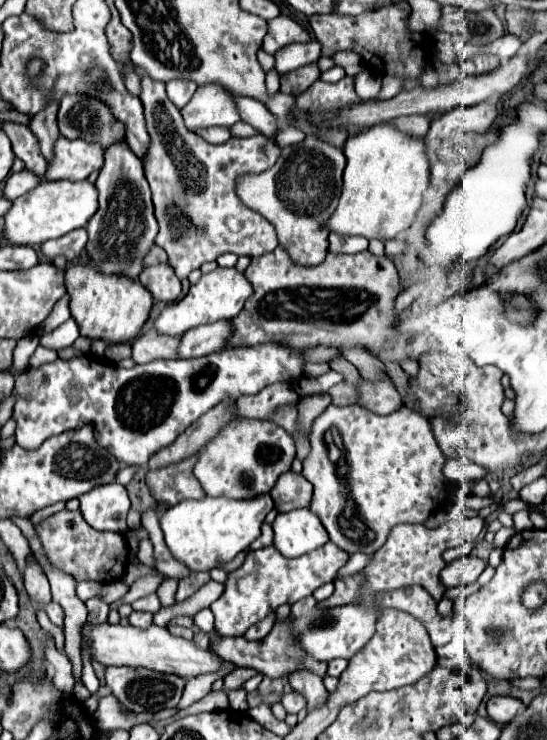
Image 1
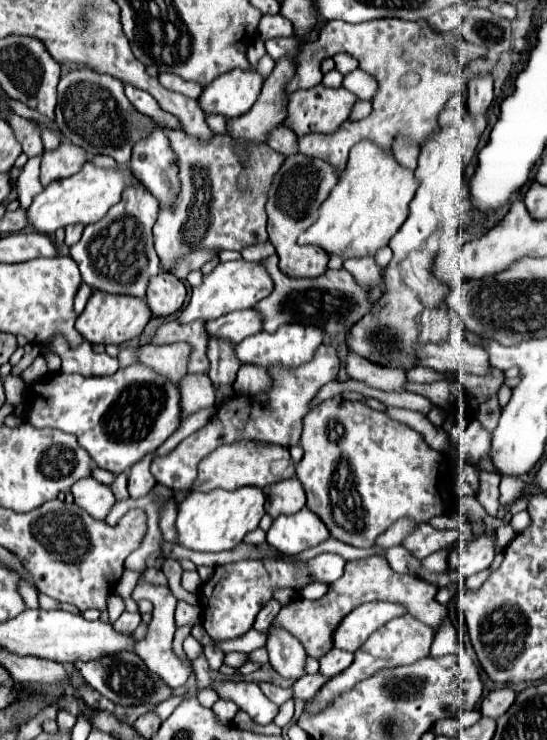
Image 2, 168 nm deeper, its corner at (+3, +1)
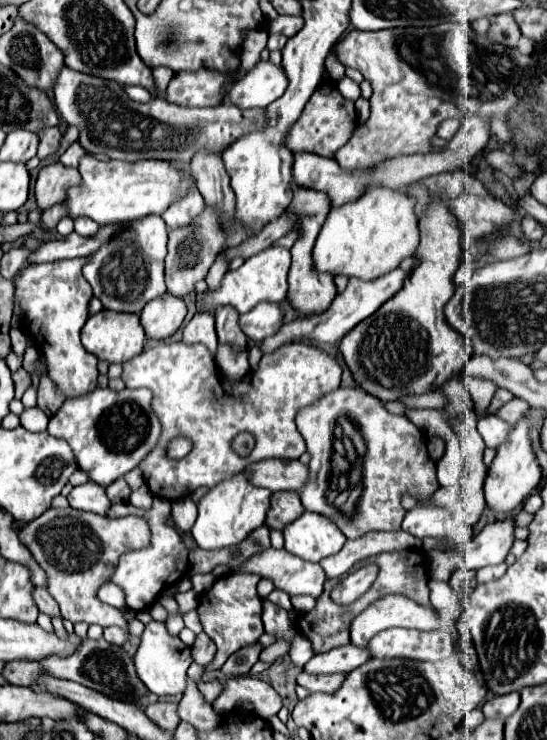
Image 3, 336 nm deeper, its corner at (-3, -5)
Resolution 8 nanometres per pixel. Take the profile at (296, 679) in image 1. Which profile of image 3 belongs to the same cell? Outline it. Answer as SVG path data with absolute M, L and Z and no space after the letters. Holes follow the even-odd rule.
M263 599L263 613L261 613L261 619L263 619L263 627L267 633L275 633L277 639L287 639L291 641L295 637L295 629L291 627L289 623L289 617L287 617L287 611L279 605L273 605L269 599Z

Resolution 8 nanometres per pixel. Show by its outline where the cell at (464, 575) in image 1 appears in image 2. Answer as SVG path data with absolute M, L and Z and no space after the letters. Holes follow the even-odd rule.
M483 533L479 539L473 539L465 545L463 555L451 555L449 567L463 577L471 577L479 571L485 571L495 557L493 549L493 539L489 533Z

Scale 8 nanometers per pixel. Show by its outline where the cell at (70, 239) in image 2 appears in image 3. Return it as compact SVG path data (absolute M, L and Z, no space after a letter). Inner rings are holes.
M85 217L75 219L75 231L77 231L79 235L83 235L83 237L91 237L91 235L95 235L97 229L99 229L99 225L93 223L93 219L85 219Z

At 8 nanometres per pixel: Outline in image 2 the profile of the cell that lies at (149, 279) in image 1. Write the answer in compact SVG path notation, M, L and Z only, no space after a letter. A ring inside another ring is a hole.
M161 271L159 275L151 277L145 301L153 315L171 315L185 301L185 285L175 275Z

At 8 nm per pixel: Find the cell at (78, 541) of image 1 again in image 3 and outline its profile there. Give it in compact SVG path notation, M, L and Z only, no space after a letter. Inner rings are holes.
M49 509L19 531L21 543L31 551L33 559L49 575L49 593L61 607L63 619L71 623L97 623L101 627L117 625L127 629L121 609L109 607L97 599L97 589L109 581L119 555L131 549L141 549L149 543L149 527L143 517L105 519L77 509Z

